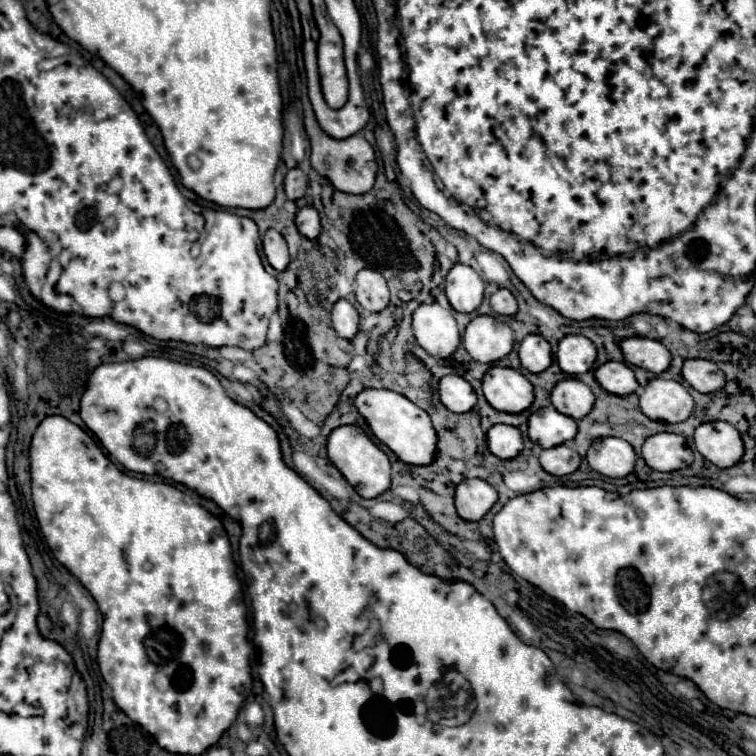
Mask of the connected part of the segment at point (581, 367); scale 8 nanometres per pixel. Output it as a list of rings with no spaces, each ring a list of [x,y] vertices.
[[[566,335],[556,353],[558,365],[568,375],[582,375],[592,369],[596,361],[596,347],[584,335]]]

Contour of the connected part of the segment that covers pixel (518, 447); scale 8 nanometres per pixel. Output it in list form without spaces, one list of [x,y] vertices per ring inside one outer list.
[[[494,425],[488,431],[488,449],[500,459],[514,459],[524,449],[524,441],[516,427]]]

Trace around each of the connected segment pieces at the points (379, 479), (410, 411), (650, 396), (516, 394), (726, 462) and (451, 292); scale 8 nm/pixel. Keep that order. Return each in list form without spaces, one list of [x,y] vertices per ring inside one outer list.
[[[344,425],[330,433],[328,437],[328,457],[330,461],[340,469],[340,473],[346,477],[346,481],[360,489],[362,497],[372,499],[390,489],[390,461],[388,455],[366,435],[366,431],[358,425]]]
[[[364,389],[356,397],[354,405],[368,421],[374,435],[386,443],[400,457],[400,461],[408,465],[428,465],[432,459],[436,459],[436,431],[432,427],[432,421],[424,409],[414,405],[404,395],[388,389]]]
[[[656,377],[644,387],[640,395],[640,409],[654,421],[680,423],[692,415],[694,399],[678,381]]]
[[[492,367],[484,375],[482,391],[486,401],[504,413],[522,413],[534,401],[532,383],[510,367]]]
[[[726,421],[702,423],[694,433],[694,441],[698,453],[720,469],[734,467],[744,455],[738,429]]]
[[[456,263],[446,277],[446,297],[460,313],[472,313],[484,299],[484,281],[470,267]]]

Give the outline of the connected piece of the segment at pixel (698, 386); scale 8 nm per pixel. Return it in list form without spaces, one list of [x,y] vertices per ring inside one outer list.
[[[686,359],[682,375],[700,393],[716,393],[726,383],[726,377],[720,367],[706,359]]]

